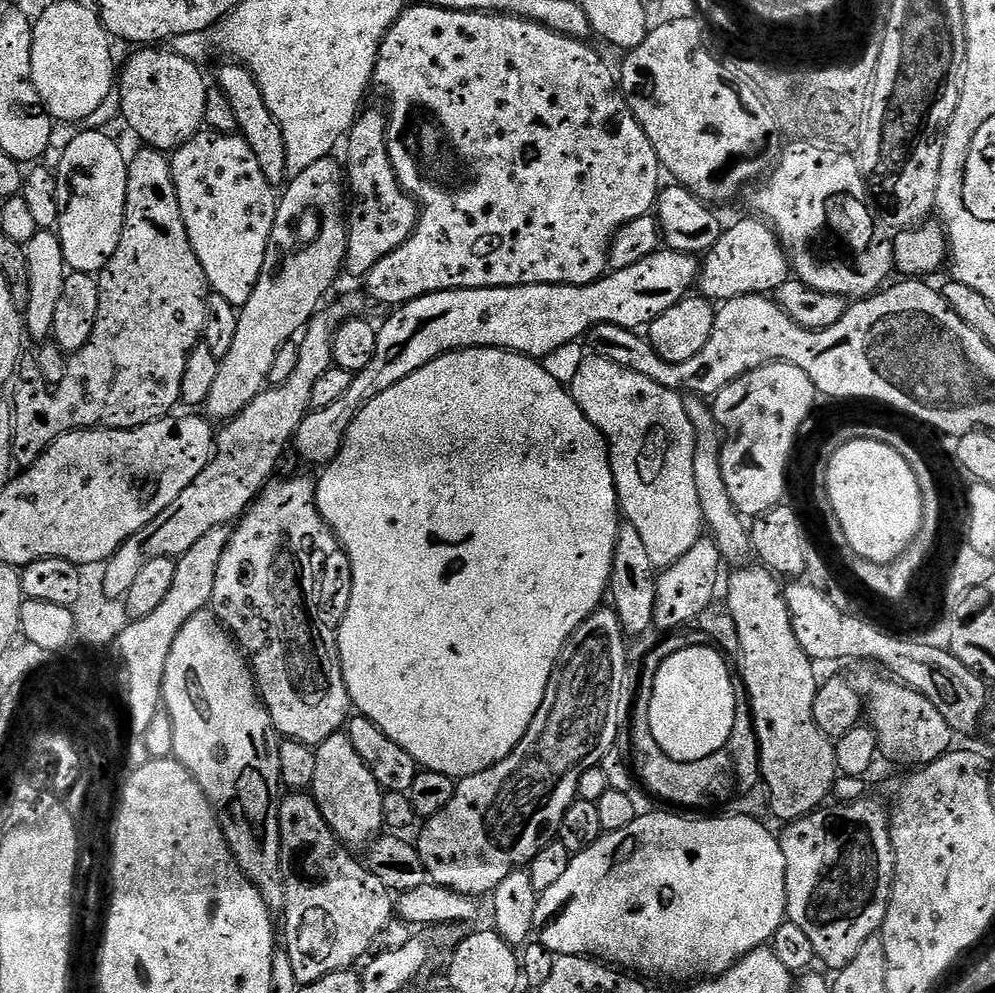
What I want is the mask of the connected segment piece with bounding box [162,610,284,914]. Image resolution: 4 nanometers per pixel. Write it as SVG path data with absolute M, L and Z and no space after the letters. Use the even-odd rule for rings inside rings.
M212 611L194 614L194 618L182 626L178 638L174 638L174 646L170 646L170 658L166 658L162 708L174 726L172 756L194 777L212 803L232 857L238 862L246 879L262 894L269 910L276 914L283 913L284 879L280 865L278 826L282 799L278 733L272 727L270 714L256 689L256 677L252 675L243 651Z

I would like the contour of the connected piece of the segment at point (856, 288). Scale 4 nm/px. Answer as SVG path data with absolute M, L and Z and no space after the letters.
M820 142L789 144L792 145L781 151L771 171L751 189L752 208L756 211L753 213L775 230L795 279L826 294L838 294L845 298L875 296L889 283L888 275L893 275L896 246L889 225L885 221L884 225L872 209L870 189L860 173L859 159L851 151L825 146Z

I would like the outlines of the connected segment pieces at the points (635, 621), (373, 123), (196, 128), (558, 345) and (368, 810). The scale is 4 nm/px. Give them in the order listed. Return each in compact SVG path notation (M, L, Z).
M627 522L621 523L618 542L614 546L614 562L608 590L611 607L618 614L618 622L625 637L635 638L653 629L658 591L657 575L658 569L654 566L654 562L650 562L650 553L646 551L646 545L638 535L638 530L634 530L634 526L630 526Z
M368 107L356 117L356 123L348 131L348 162L346 161L346 180L350 185L350 211L347 213L348 249L345 252L344 268L352 276L367 277L368 272L382 262L388 254L398 250L416 233L416 223L420 220L420 208L415 200L405 192L398 182L396 171L388 153L388 117L385 109Z
M144 46L118 72L120 116L147 147L171 154L205 127L206 98L210 85L204 81L201 65L190 62L167 47Z
M658 250L642 262L634 262L634 266L626 266L626 270L609 271L593 284L523 284L522 286L506 286L505 288L455 288L449 292L435 292L423 296L410 303L397 307L396 312L383 325L379 325L376 333L376 349L374 358L370 358L370 366L355 373L350 382L350 390L333 402L331 406L309 411L307 418L298 426L294 441L294 452L308 464L326 466L340 452L348 436L354 418L378 394L390 390L390 386L398 386L402 378L422 370L430 362L434 362L447 352L458 352L461 348L504 348L508 352L518 352L521 356L544 358L563 350L567 344L575 340L583 341L594 326L599 324L617 324L633 330L647 329L656 317L661 316L670 306L674 306L697 287L700 275L700 264L695 255L671 250Z
M343 731L335 732L326 738L326 742L319 744L315 754L314 782L310 795L316 801L322 818L326 818L332 833L345 846L367 845L375 841L384 828L382 798L385 791L378 786L378 782L374 782L374 774L366 770L366 762L358 758L358 750L354 750L348 735Z

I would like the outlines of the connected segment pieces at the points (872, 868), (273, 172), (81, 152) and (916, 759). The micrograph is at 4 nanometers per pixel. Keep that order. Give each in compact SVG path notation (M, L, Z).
M870 799L836 802L833 808L821 806L800 820L785 823L784 833L778 836L786 860L787 919L808 939L817 958L831 970L839 970L854 962L854 954L862 950L862 942L879 933L892 897L896 855L890 838L890 812L885 805L883 808L878 801Z
M239 62L224 63L228 64L220 68L218 88L226 94L226 98L230 98L230 107L238 117L239 135L244 137L250 150L254 150L254 158L258 158L258 167L262 174L266 174L266 182L273 186L283 185L289 175L286 166L286 138L282 138L282 126L278 126L274 114L270 114L270 106L266 106L266 98L262 98L262 90L251 70Z
M85 127L83 130L77 131L76 137L70 142L70 146L66 146L66 150L62 154L62 162L54 173L57 180L57 200L60 207L60 219L58 225L58 235L62 242L64 257L71 271L80 273L90 273L97 275L102 269L109 264L110 258L114 258L114 250L118 250L118 242L124 233L124 215L126 214L126 182L128 181L128 162L129 157L124 156L124 152L120 149L120 144L112 136L107 136L107 131L99 128Z
M891 683L874 685L872 693L866 696L866 716L871 727L876 730L879 755L896 764L912 764L908 766L923 766L934 762L953 747L952 728L946 718L938 714L934 702L913 688L907 688L905 684Z

